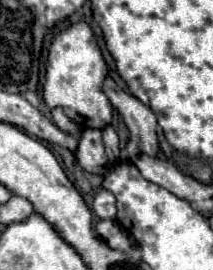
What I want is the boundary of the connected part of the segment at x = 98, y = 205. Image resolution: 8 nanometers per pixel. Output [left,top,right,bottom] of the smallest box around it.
[93,189,117,219]

